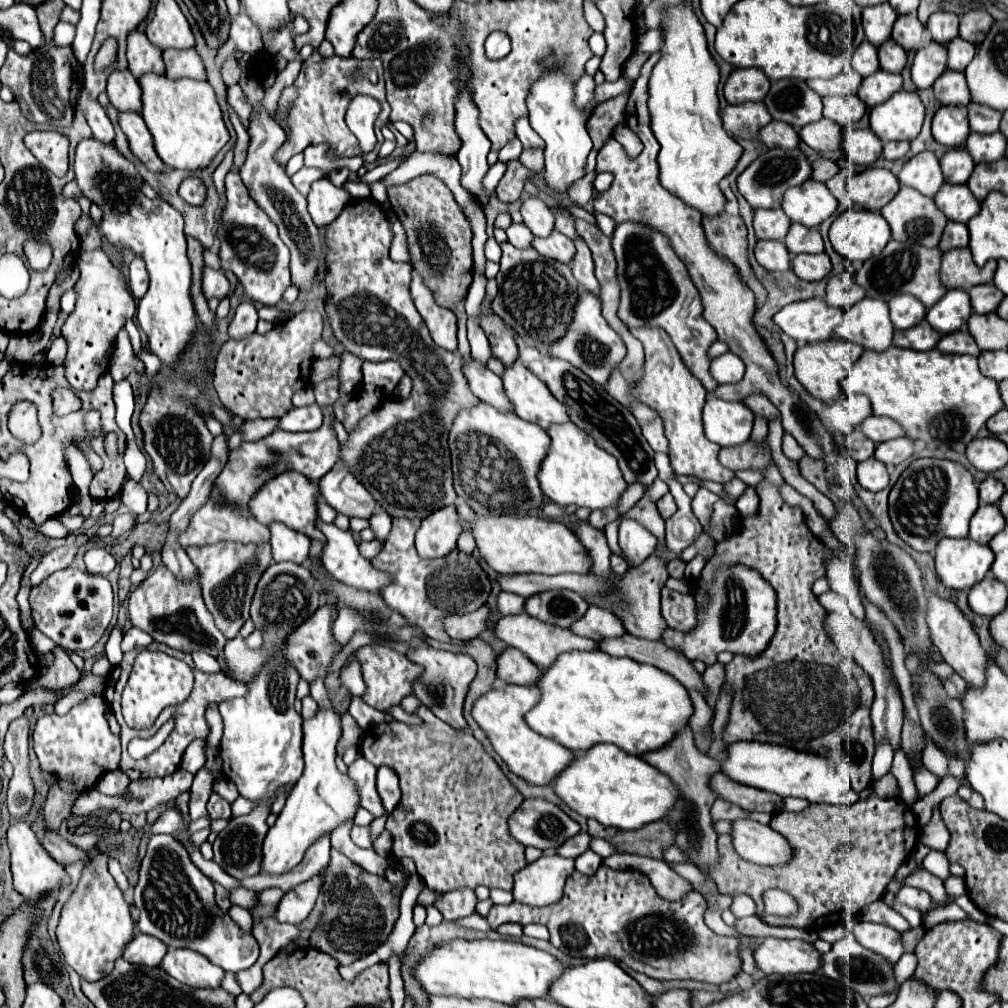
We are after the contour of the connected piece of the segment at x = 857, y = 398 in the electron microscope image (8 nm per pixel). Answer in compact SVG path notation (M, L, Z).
M844 393L842 394L843 399L837 401L842 401L842 409L846 411L850 425L852 425L852 427L858 427L866 417L872 415L870 401L868 401L868 397L864 397L862 393L851 393L848 396Z

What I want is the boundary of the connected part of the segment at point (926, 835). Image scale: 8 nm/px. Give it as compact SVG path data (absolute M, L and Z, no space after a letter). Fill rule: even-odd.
M938 807L934 809L934 815L932 815L932 821L920 829L920 841L940 853L946 851L948 847L948 841L950 841L950 833L948 829L944 829L944 823L938 815Z

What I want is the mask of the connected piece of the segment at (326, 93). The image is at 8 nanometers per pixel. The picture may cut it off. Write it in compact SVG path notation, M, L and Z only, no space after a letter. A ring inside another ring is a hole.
M314 51L314 55L302 63L302 71L300 71L296 83L294 83L298 87L298 99L296 99L292 111L288 113L288 123L290 123L292 133L290 133L290 139L276 153L276 161L280 165L286 165L292 155L296 155L296 153L304 151L308 145L316 145L316 143L330 143L330 145L334 145L336 155L340 155L340 157L356 157L356 155L362 157L364 155L364 161L366 163L378 159L380 147L384 142L381 128L390 119L390 107L388 107L388 101L386 101L386 89L384 89L384 77L382 77L382 61L380 59L374 59L374 63L372 61L366 61L368 67L374 67L378 71L378 77L380 77L380 83L378 85L372 85L364 77L362 79L356 79L356 81L352 81L348 77L348 73L354 71L356 67L360 67L360 65L364 65L364 61L358 61L354 57L348 57L348 59L338 57L338 55L334 55L334 57L322 57L318 51ZM360 93L378 99L380 105L382 105L382 113L380 113L378 121L375 122L374 129L377 144L376 149L372 153L362 153L360 151L358 139L346 127L346 121L344 121L344 115L348 111L350 101L356 95L360 95Z

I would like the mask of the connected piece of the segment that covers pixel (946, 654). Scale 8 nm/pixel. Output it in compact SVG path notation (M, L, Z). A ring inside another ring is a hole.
M928 595L928 627L932 633L932 643L940 651L942 659L974 689L984 687L984 673L988 665L988 653L980 645L970 621L960 613L952 601L944 601L936 595Z

